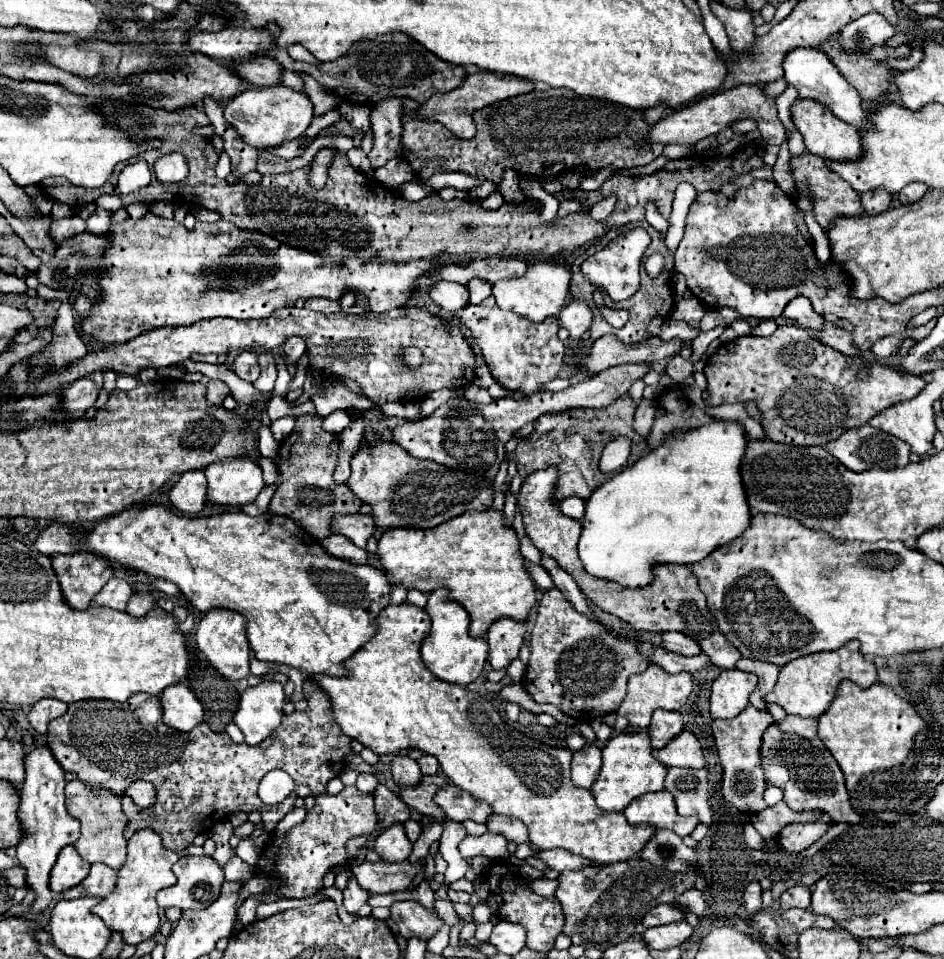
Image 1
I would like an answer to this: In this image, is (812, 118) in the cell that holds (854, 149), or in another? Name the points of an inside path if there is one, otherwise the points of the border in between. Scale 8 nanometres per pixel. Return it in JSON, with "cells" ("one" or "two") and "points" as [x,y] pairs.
{"cells":"one","points":[[825,134]]}

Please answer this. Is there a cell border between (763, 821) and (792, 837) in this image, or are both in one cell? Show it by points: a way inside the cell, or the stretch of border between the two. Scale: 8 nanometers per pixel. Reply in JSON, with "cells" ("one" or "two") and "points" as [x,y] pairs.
{"cells":"two","points":[[778,839],[780,837],[780,833],[784,829],[786,829],[786,827],[789,826],[789,824],[819,821],[825,817],[825,813]]}

